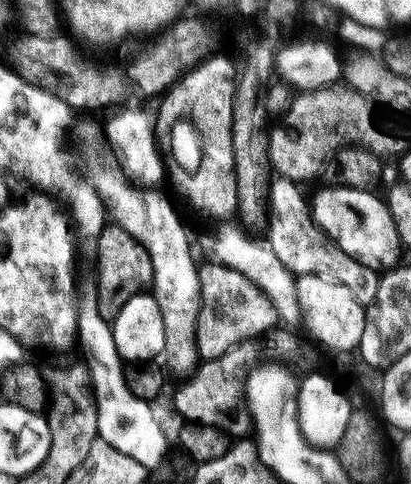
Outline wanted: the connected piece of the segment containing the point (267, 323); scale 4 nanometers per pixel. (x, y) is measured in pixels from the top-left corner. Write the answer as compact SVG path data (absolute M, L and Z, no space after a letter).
M203 264L198 271L202 298L194 342L199 358L202 359L217 357L240 341L258 339L261 333L269 334L279 324L276 307L272 307L268 295L264 295L264 291L260 291L260 287L252 283L252 279L240 275L240 271L227 265L209 264Z

